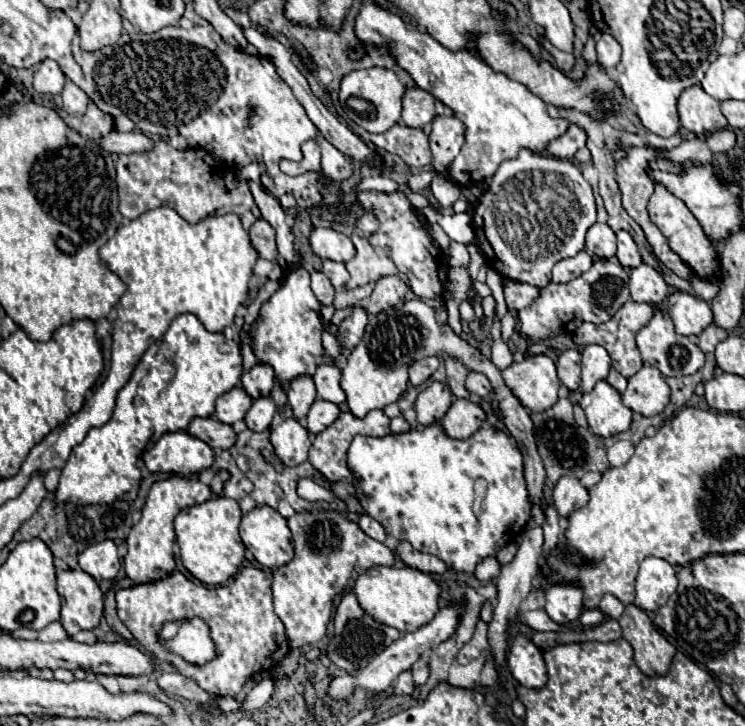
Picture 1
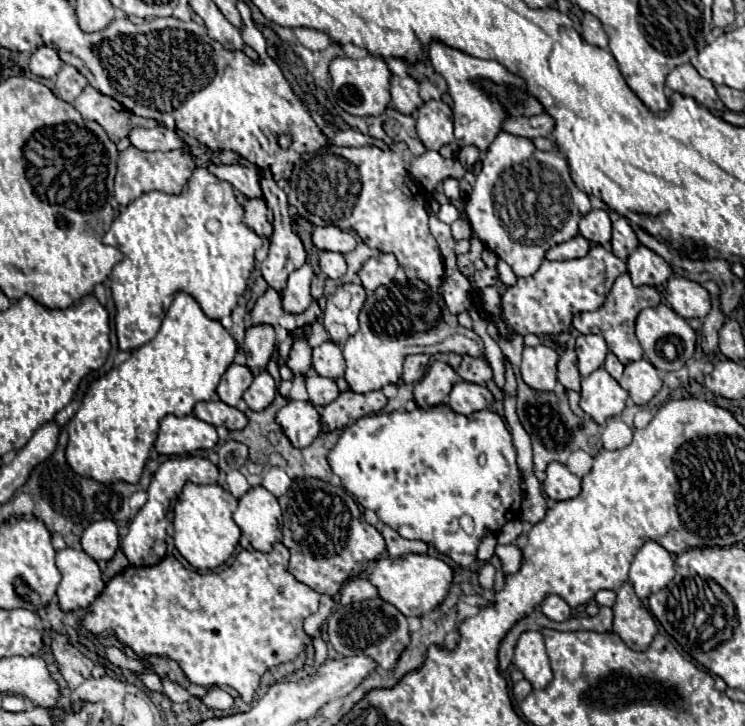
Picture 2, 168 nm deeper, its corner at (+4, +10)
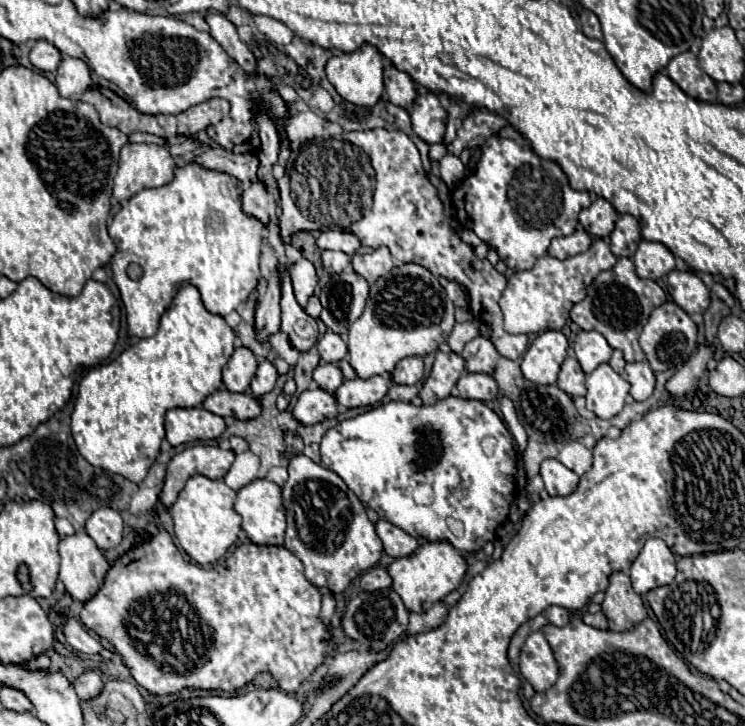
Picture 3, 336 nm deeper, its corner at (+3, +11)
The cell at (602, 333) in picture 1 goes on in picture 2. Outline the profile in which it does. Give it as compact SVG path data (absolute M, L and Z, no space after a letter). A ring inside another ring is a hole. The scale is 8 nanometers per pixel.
M624 272L614 280L612 290L608 292L604 304L594 312L576 314L574 320L572 320L572 326L580 334L600 334L606 340L610 352L614 352L622 364L630 364L630 362L640 360L644 356L642 346L640 346L640 342L636 340L636 334L634 334L636 316L640 314L640 310L650 308L650 306L658 306L658 304L660 304L660 294L656 292L654 286L634 286L632 280L630 280L630 274Z

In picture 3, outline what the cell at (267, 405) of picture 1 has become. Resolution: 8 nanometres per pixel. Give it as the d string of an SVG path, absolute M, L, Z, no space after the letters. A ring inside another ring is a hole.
M263 361L251 381L251 393L255 397L263 397L265 393L273 391L275 387L275 381L277 381L277 369L273 367L273 363L269 361Z

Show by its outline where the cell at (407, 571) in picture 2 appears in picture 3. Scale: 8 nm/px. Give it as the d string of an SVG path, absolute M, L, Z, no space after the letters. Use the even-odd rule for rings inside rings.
M439 541L425 543L415 553L411 553L409 557L395 559L387 567L387 573L393 579L395 593L405 603L407 611L413 611L413 613L427 611L433 603L441 601L445 595L449 595L451 591L455 591L459 587L459 583L463 581L465 571L467 571L467 563L459 555L459 551L453 545L439 543Z

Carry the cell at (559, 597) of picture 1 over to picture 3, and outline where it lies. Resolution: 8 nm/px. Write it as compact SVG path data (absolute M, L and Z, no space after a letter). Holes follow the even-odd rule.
M549 607L545 609L545 617L557 627L565 627L569 623L569 611L565 607Z

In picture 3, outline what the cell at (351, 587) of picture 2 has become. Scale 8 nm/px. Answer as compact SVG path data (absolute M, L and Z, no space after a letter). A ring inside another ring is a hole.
M373 567L371 571L361 575L361 589L363 591L377 591L383 587L391 587L391 577L387 575L385 569Z

